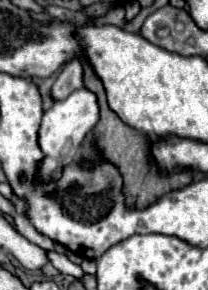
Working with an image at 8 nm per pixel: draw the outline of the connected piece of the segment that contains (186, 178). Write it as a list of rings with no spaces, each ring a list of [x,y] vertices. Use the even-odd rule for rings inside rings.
[[[83,59],[83,68],[84,88],[88,88],[90,92],[96,94],[98,106],[100,106],[100,120],[92,130],[92,140],[94,140],[98,154],[102,154],[104,160],[108,160],[110,164],[114,164],[120,170],[122,180],[124,180],[122,192],[126,196],[126,206],[132,210],[142,210],[142,208],[148,208],[150,204],[154,204],[156,200],[160,200],[164,194],[188,186],[192,182],[190,170],[174,170],[166,176],[160,176],[158,168],[154,166],[154,162],[148,158],[148,152],[146,152],[150,140],[146,136],[142,136],[138,130],[122,124],[122,120],[118,120],[118,116],[114,116],[114,112],[110,112],[110,108],[106,104],[106,94],[104,94],[102,82],[94,76],[94,72],[92,72],[92,68],[86,59]]]

